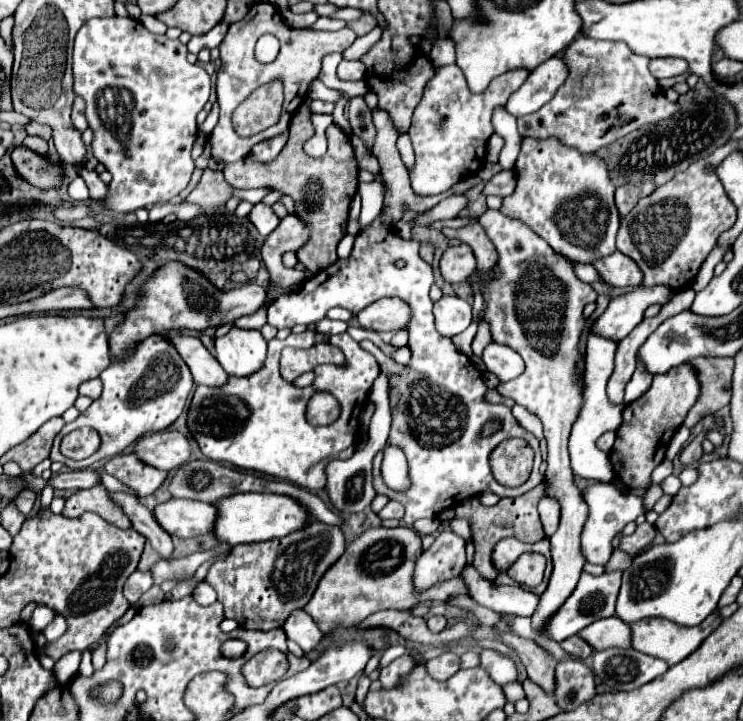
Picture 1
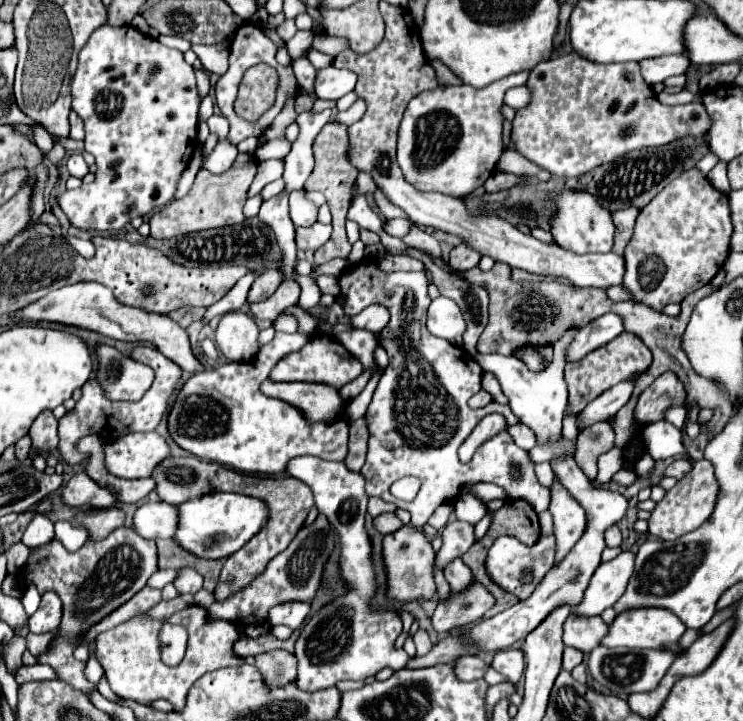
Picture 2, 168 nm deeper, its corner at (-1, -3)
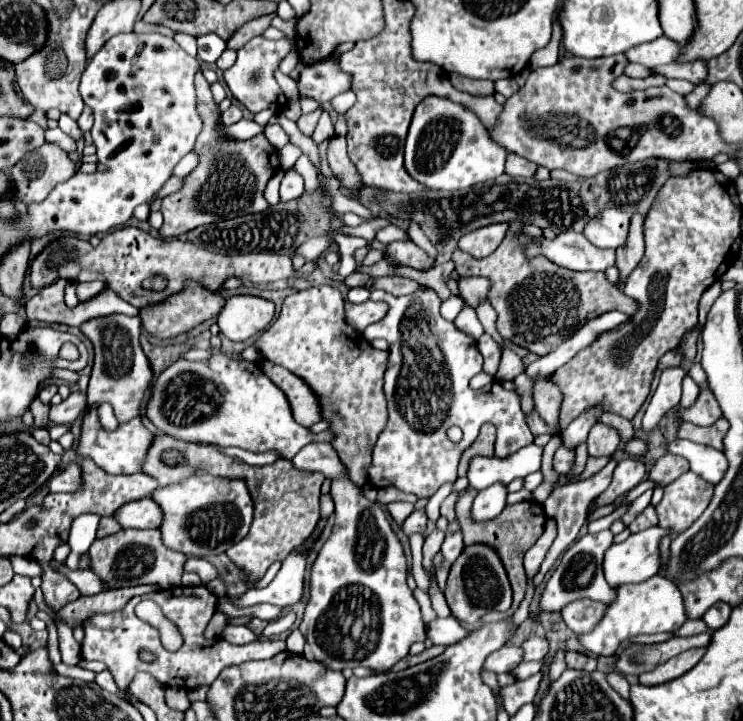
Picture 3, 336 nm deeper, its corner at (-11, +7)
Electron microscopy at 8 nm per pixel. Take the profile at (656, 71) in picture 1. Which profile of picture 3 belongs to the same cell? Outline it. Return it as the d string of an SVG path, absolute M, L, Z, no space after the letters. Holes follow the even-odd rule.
M660 37L648 45L638 45L636 49L628 49L626 53L626 57L632 63L640 63L644 67L670 65L670 63L676 63L680 55L682 55L682 45L668 37Z

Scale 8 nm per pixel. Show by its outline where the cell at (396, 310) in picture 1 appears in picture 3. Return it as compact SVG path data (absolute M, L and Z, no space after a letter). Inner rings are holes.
M366 301L360 305L354 303L346 303L346 321L356 329L356 331L364 331L370 323L376 323L384 317L384 313L388 313L388 305L384 301Z

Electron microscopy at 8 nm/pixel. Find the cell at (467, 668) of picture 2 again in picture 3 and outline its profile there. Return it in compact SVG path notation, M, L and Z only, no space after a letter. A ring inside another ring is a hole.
M504 645L486 657L484 669L492 673L510 673L518 663L520 663L520 647Z

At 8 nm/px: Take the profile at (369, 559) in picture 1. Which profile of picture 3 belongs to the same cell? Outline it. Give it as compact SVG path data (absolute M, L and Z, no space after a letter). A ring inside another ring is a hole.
M422 509L422 511L414 511L414 513L402 523L402 531L404 531L408 537L414 535L414 533L424 535L424 527L426 527L426 523L428 523L428 519L426 519L424 509Z

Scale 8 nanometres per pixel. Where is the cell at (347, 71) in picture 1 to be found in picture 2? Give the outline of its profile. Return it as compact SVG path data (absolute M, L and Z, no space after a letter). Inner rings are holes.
M326 67L316 73L314 81L314 93L318 99L330 99L338 101L346 93L350 93L356 85L356 75L348 69L336 69L336 67Z

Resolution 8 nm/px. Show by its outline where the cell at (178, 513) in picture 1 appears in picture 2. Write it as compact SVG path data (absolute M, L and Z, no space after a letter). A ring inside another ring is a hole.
M144 503L136 509L132 529L144 539L170 539L176 531L178 509L170 503Z

